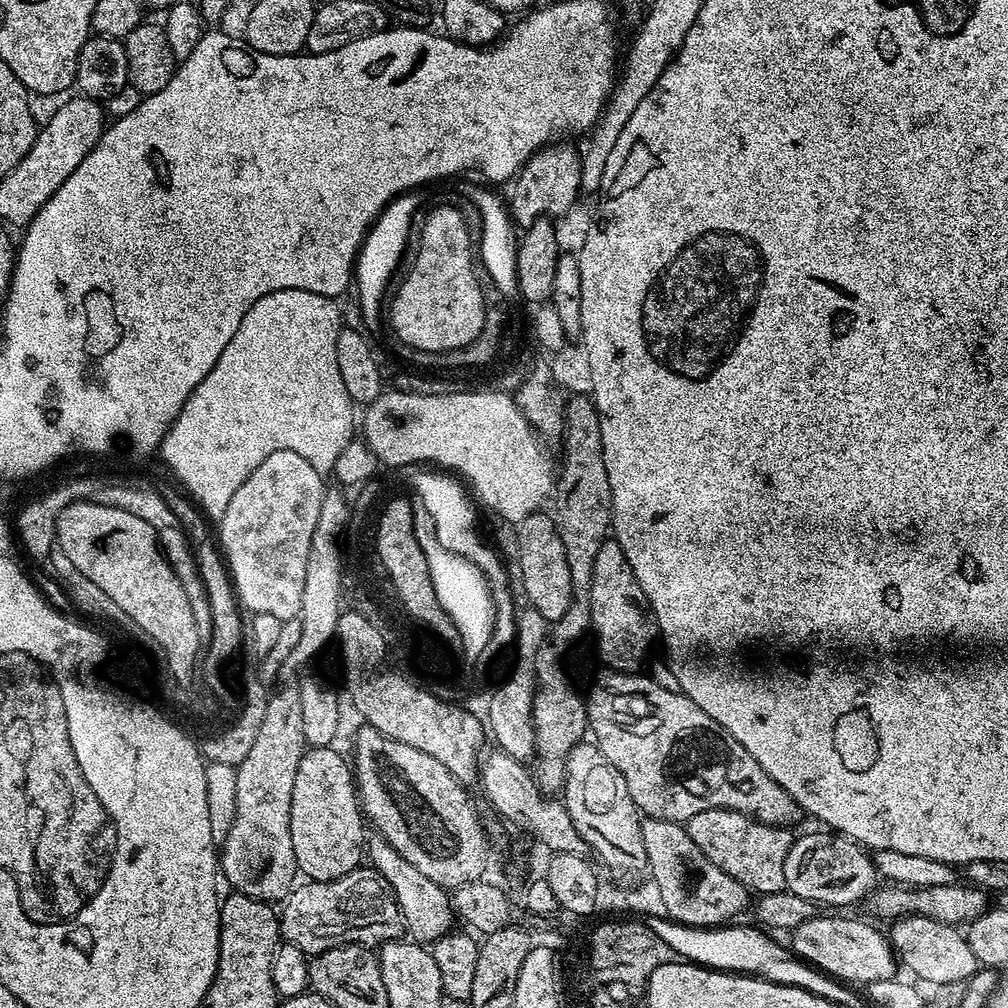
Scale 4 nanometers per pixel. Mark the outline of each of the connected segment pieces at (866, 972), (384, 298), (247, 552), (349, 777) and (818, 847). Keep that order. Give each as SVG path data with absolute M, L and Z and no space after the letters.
M817 914L791 929L790 948L801 960L813 968L827 973L841 982L857 980L867 986L889 979L894 949L889 937L864 920L851 920L848 916L823 916Z
M409 190L396 199L391 200L384 211L376 217L368 229L364 243L360 245L354 269L354 292L360 295L360 312L368 324L376 324L380 320L380 311L387 309L396 296L396 291L408 276L412 268L410 262L410 222L411 215L417 213L422 206L421 193Z
M278 450L234 490L226 512L218 517L218 548L226 561L236 599L252 614L274 614L279 620L300 615L306 560L326 493L325 477L306 458Z
M332 746L309 747L302 762L298 762L298 774L294 774L294 794L290 802L290 838L294 842L294 858L299 875L309 881L342 878L361 867L366 856L366 817L360 807L354 774L349 761L347 764L335 750Z
M832 830L822 831L797 835L793 839L790 854L786 854L785 889L811 900L817 906L844 904L847 900L858 899L863 892L871 893L878 873L875 863L866 854L868 852L843 834Z

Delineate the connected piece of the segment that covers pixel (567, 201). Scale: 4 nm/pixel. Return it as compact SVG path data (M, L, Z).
M549 143L539 148L515 177L512 189L506 195L506 205L511 218L519 227L527 230L535 220L557 218L572 208L576 195L581 195L582 166L579 151L568 144Z

